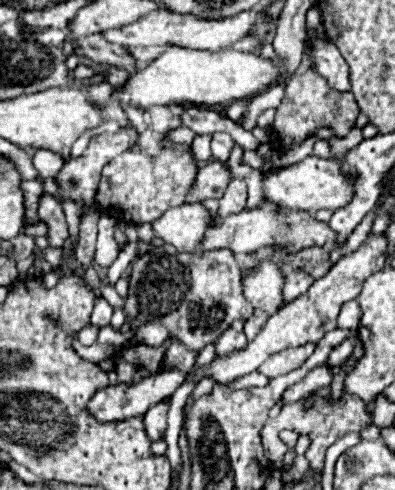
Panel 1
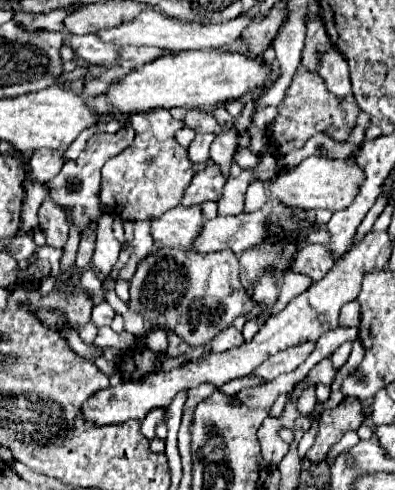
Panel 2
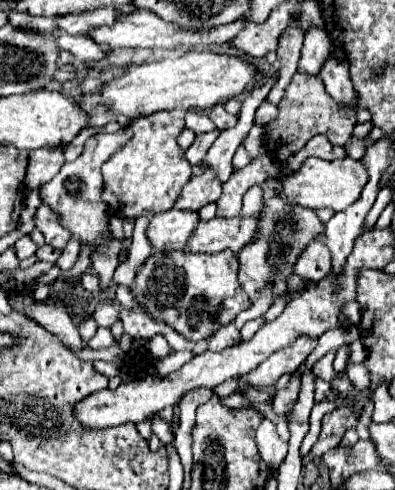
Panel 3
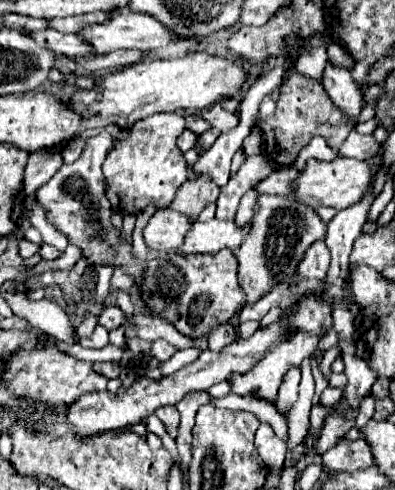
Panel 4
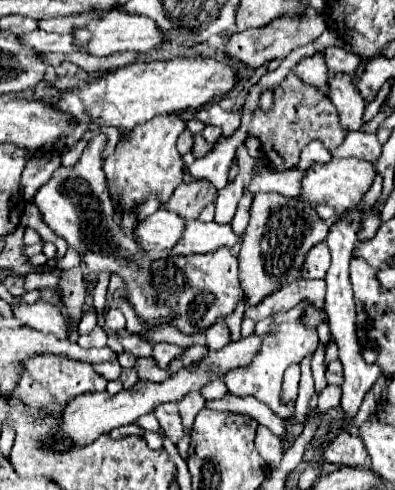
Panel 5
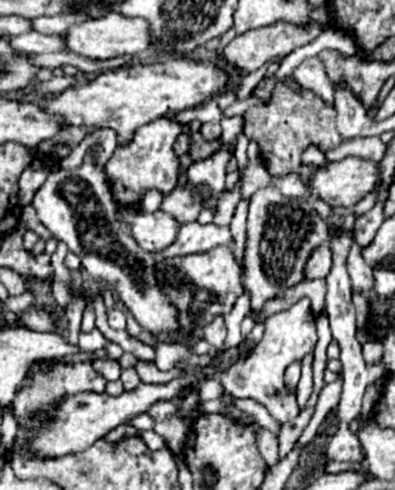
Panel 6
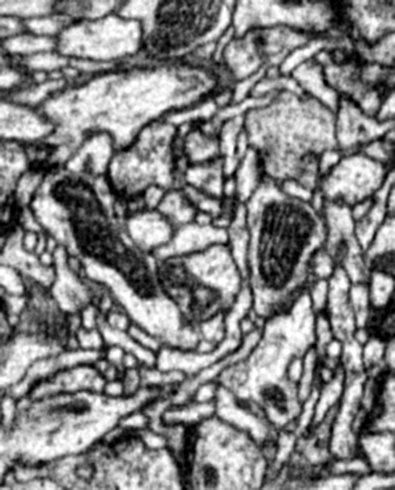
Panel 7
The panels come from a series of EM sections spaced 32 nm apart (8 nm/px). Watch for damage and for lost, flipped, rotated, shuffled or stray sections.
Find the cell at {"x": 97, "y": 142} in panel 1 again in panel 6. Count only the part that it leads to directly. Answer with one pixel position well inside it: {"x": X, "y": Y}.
{"x": 76, "y": 206}

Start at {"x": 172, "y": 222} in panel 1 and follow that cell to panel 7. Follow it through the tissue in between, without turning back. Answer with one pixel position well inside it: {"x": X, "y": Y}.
{"x": 150, "y": 230}

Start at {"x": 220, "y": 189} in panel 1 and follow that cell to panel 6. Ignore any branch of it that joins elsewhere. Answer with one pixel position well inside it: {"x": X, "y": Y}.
{"x": 186, "y": 202}

